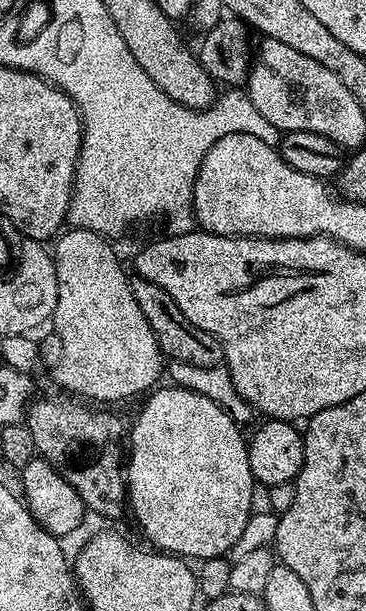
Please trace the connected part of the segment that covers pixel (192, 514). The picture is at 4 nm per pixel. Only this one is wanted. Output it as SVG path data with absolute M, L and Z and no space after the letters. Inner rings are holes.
M160 386L155 389L143 401L144 405L140 408L140 413L136 416L136 421L130 424L130 436L132 432L132 457L126 460L126 508L136 519L136 524L140 527L140 532L149 540L147 543L153 549L159 550L165 554L171 554L181 558L187 558L192 562L199 562L206 558L215 556L228 556L232 549L237 547L245 539L248 530L248 519L253 514L254 505L252 505L252 488L254 481L252 471L250 470L250 458L248 457L248 446L246 436L243 436L241 425L222 410L222 406L214 406L210 398L202 398L202 394L194 394L194 390L186 390L182 387L169 386L164 388Z

